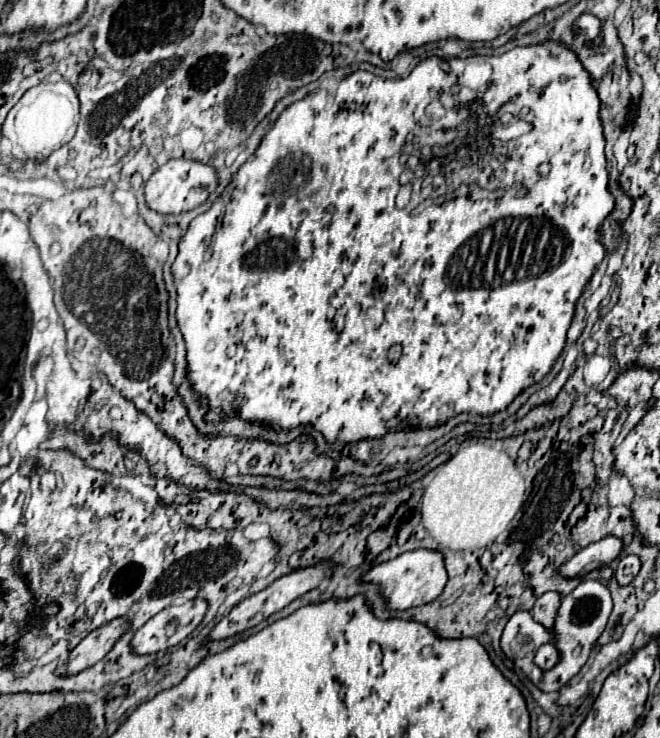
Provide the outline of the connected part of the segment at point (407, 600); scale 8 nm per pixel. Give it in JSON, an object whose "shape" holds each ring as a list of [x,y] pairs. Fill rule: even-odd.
{"shape":[[[414,550],[414,552],[404,552],[388,562],[382,562],[368,572],[362,574],[362,582],[372,582],[374,586],[380,588],[388,610],[408,610],[414,606],[428,604],[436,600],[444,586],[446,586],[446,568],[444,568],[444,558],[440,552],[432,550]]]}

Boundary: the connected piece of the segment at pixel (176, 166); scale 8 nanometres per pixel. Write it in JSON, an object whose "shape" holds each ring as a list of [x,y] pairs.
{"shape":[[[168,160],[148,178],[144,196],[148,208],[152,208],[154,212],[180,214],[200,206],[214,188],[216,188],[216,174],[212,166],[194,160]]]}

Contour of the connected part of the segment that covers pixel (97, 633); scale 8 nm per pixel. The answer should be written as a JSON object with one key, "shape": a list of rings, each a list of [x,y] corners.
{"shape":[[[116,618],[114,622],[92,630],[84,640],[80,640],[80,644],[74,650],[70,650],[64,674],[72,676],[72,674],[78,674],[80,670],[94,666],[98,660],[102,660],[110,652],[114,642],[126,630],[128,630],[126,618]]]}

